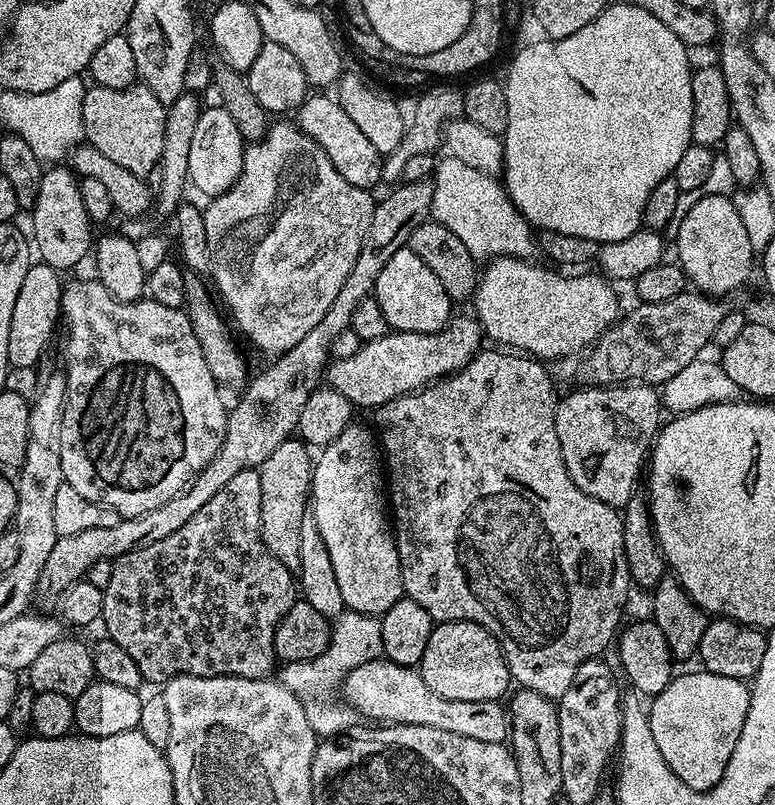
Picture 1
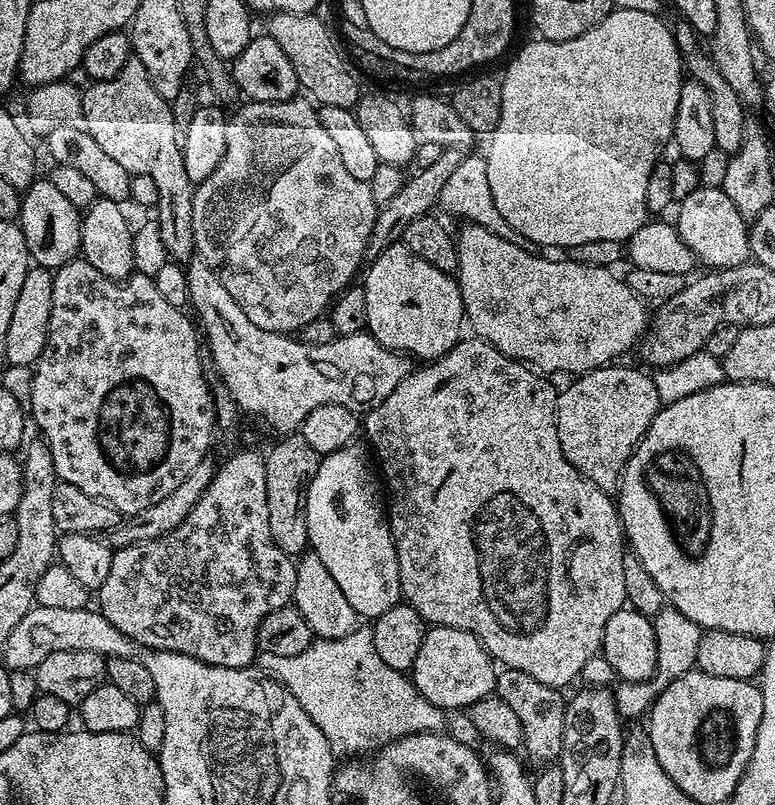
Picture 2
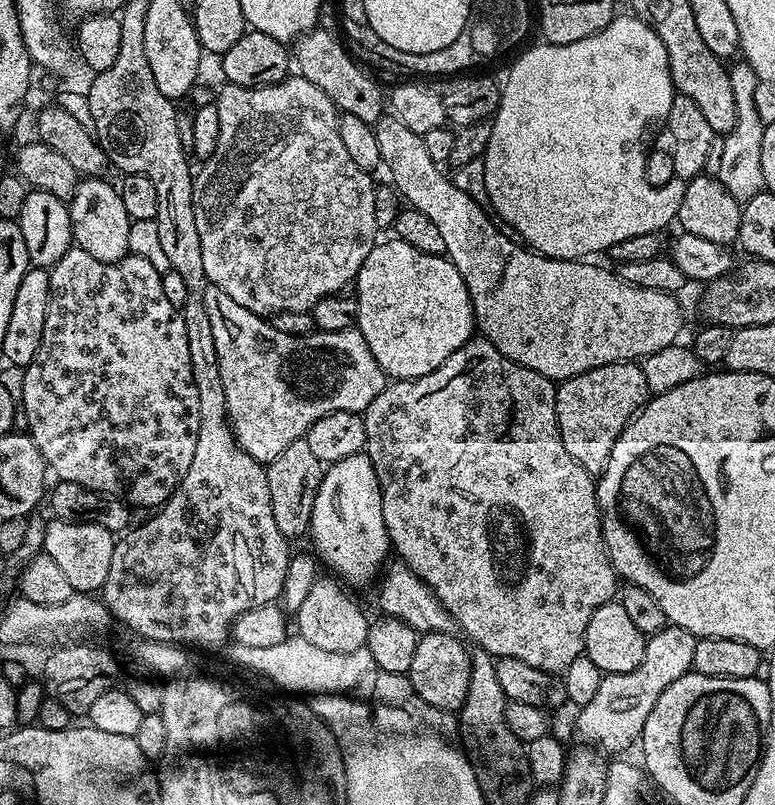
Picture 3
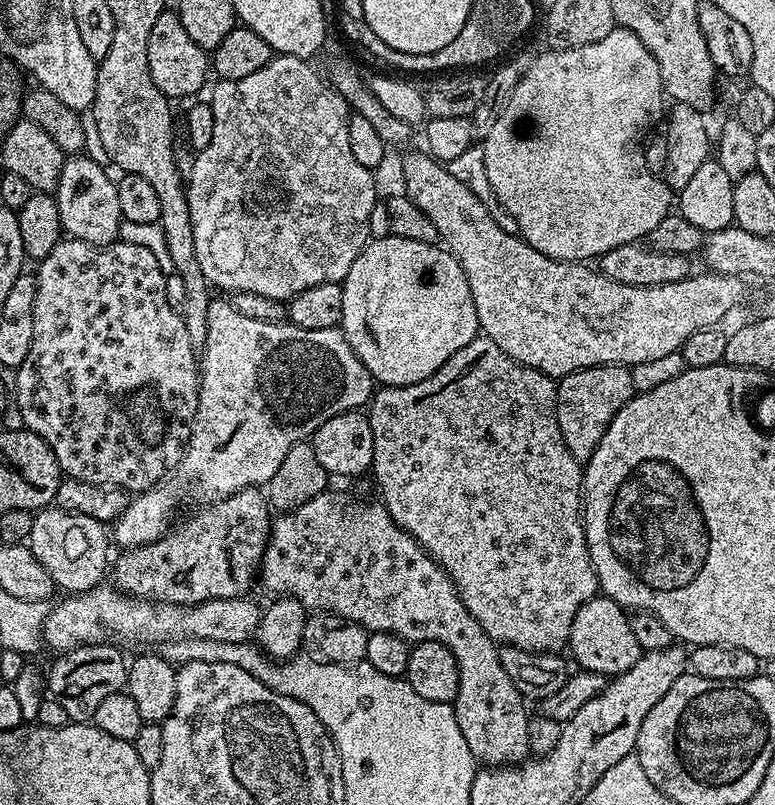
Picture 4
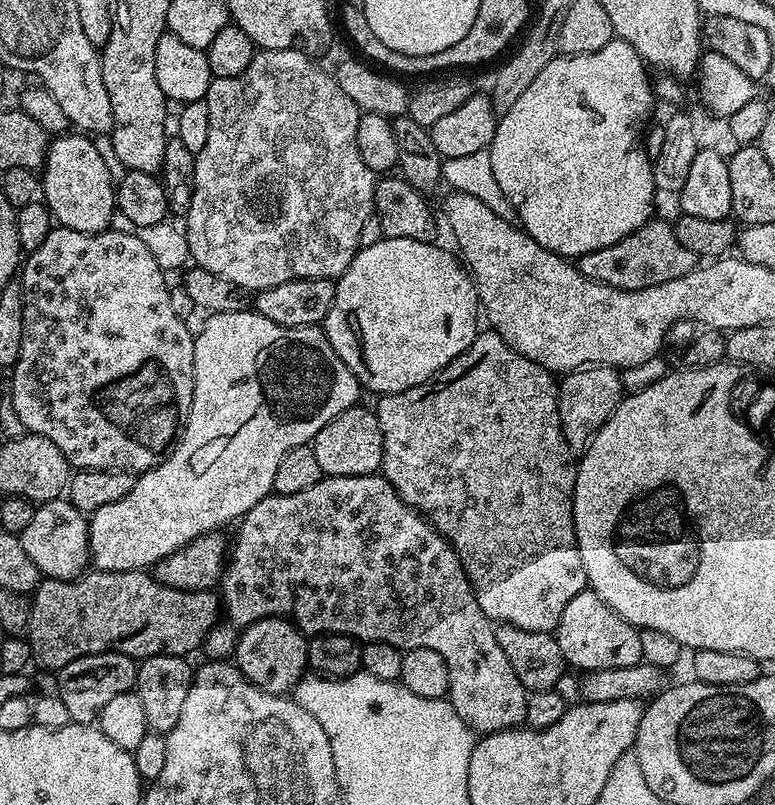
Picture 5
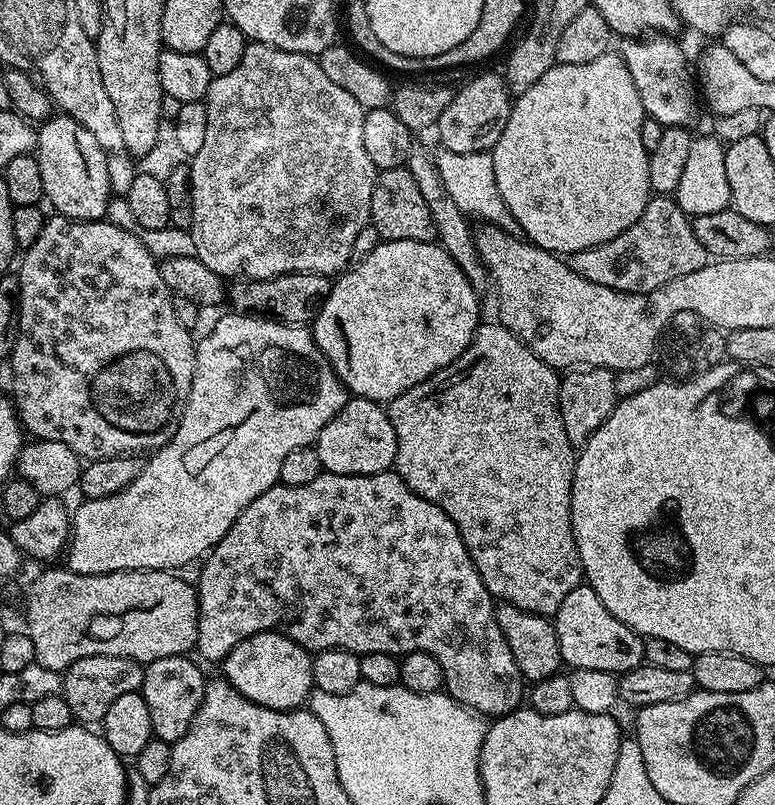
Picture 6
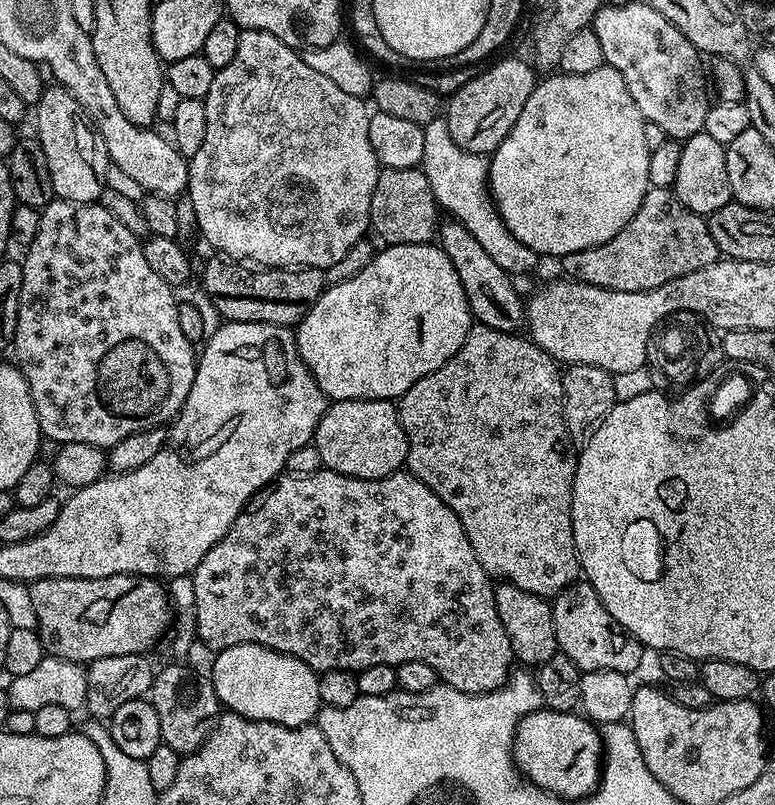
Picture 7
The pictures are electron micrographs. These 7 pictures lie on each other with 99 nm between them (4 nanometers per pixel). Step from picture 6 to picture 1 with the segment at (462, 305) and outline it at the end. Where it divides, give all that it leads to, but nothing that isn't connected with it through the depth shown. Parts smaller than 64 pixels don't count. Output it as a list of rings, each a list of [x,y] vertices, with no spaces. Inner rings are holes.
[[[407,246],[398,250],[398,254],[390,257],[390,262],[382,266],[382,274],[378,274],[375,298],[378,306],[382,306],[382,314],[386,314],[389,329],[414,334],[430,334],[442,330],[453,319],[454,302],[442,290],[442,282],[432,273],[430,266],[414,254]]]

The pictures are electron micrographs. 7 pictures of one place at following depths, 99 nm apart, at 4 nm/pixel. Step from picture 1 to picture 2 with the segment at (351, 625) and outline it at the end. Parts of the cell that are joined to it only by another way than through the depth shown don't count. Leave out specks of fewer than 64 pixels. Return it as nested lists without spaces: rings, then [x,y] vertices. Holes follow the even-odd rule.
[[[357,627],[350,634],[346,634],[342,638],[334,638],[333,640],[317,639],[306,650],[302,650],[302,654],[294,654],[293,656],[279,656],[278,654],[266,654],[260,652],[258,656],[258,664],[263,671],[269,676],[275,678],[286,690],[290,690],[290,694],[294,694],[294,698],[298,698],[298,706],[302,706],[302,710],[306,710],[306,714],[310,714],[310,718],[314,722],[314,726],[318,726],[318,730],[322,730],[322,734],[326,734],[326,738],[331,742],[333,749],[337,753],[340,752],[356,752],[352,754],[372,754],[377,750],[389,744],[391,740],[397,740],[403,736],[409,736],[415,732],[438,732],[445,726],[445,713],[438,706],[434,706],[430,702],[426,702],[426,698],[422,698],[422,694],[416,687],[412,685],[411,679],[405,673],[394,670],[390,666],[386,666],[386,662],[382,662],[382,658],[378,655],[378,650],[372,648],[372,633]]]

